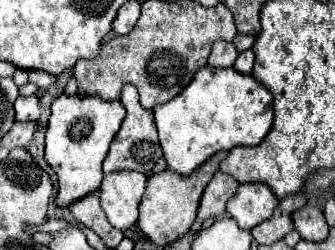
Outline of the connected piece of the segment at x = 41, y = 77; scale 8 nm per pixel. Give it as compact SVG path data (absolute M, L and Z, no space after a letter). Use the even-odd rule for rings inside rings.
M38 70L28 72L28 82L36 84L38 88L48 88L50 84L54 84L54 80L56 80L56 76L50 76L46 72L38 72Z

